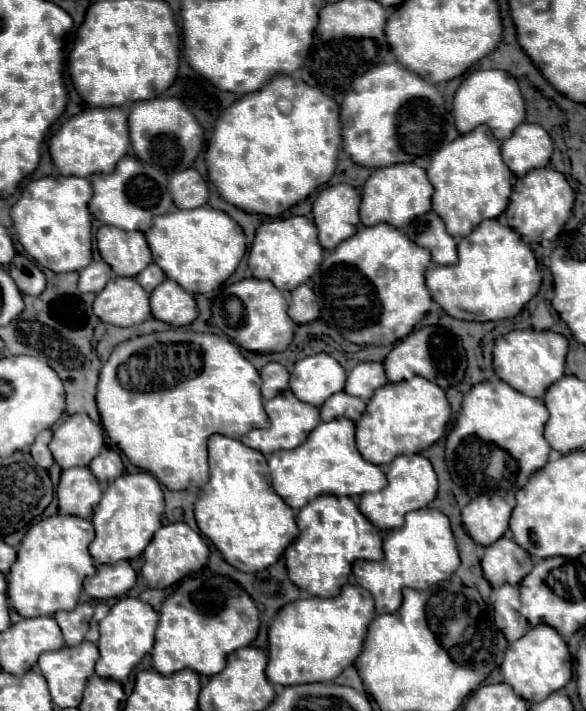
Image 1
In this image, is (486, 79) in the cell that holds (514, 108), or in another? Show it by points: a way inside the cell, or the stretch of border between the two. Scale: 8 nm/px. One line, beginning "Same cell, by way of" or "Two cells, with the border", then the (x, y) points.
Same cell, by way of (516, 97)

